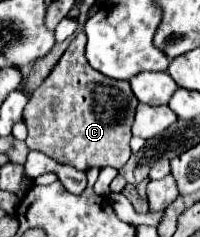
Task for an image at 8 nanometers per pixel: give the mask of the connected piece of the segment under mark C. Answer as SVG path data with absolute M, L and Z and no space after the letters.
M79 30L57 66L31 94L31 100L23 110L23 122L29 128L27 146L47 154L59 164L75 166L79 170L93 166L121 168L131 156L129 140L137 98L129 82L113 80L91 68L85 58L85 44L87 34Z

